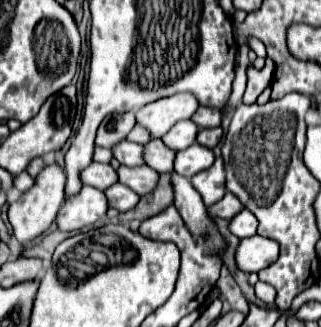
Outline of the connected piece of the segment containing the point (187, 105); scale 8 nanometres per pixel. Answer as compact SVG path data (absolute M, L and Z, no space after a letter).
M174 94L140 108L136 122L142 124L150 136L164 136L178 120L188 120L196 108L198 102L192 94Z

